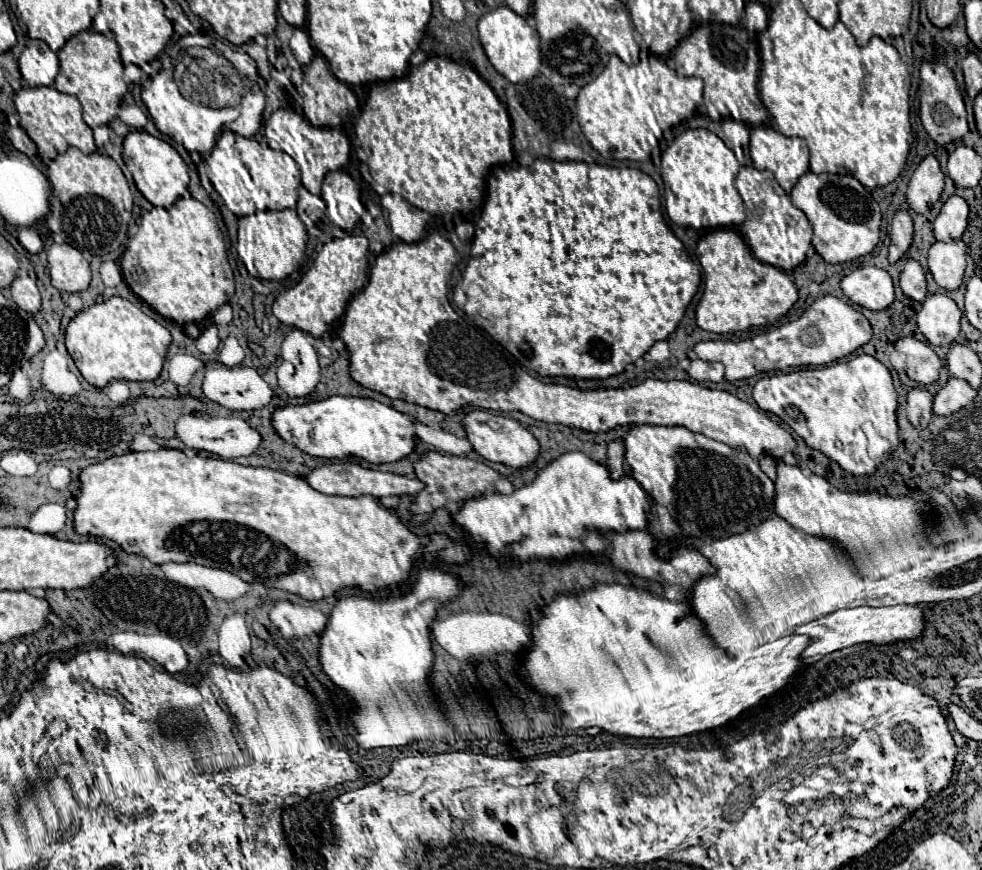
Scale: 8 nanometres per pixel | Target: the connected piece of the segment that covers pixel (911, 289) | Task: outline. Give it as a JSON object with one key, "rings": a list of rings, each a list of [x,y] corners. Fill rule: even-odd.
{"rings":[[[908,260],[900,272],[900,288],[904,296],[908,296],[914,302],[924,302],[926,298],[926,278],[924,270],[916,260]]]}

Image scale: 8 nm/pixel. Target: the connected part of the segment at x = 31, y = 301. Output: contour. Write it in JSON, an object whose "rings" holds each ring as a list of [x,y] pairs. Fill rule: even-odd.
{"rings":[[[22,274],[18,276],[12,286],[10,286],[10,296],[12,300],[26,312],[30,314],[36,314],[40,310],[40,292],[38,292],[38,286],[36,282],[28,276],[28,274]]]}

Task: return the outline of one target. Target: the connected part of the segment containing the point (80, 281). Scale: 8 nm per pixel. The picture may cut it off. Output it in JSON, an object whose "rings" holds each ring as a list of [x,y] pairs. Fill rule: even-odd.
{"rings":[[[52,244],[48,250],[52,286],[60,292],[80,292],[90,284],[90,266],[80,250],[70,244]]]}

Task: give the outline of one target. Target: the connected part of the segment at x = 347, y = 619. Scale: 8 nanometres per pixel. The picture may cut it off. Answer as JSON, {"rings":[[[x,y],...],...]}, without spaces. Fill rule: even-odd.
{"rings":[[[432,566],[422,568],[416,576],[414,588],[400,598],[374,600],[364,596],[348,596],[340,598],[332,608],[330,622],[324,628],[320,640],[320,662],[330,680],[346,690],[348,696],[358,704],[352,722],[358,730],[360,748],[406,746],[416,740],[449,743],[454,739],[454,732],[435,704],[428,684],[430,666],[434,660],[428,626],[434,622],[436,612],[442,608],[442,604],[456,598],[462,588],[464,584],[456,574],[442,570],[440,566]]]}

